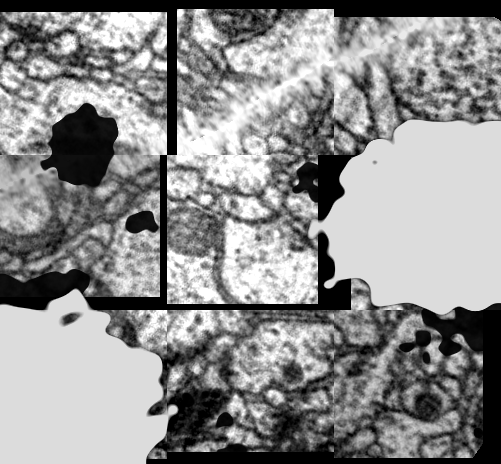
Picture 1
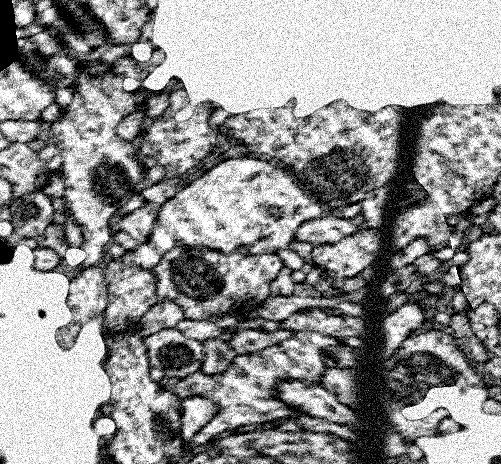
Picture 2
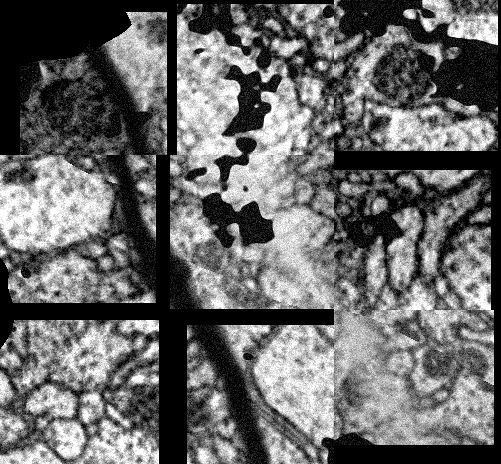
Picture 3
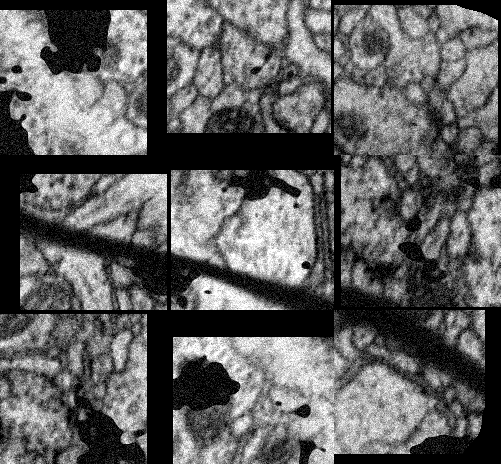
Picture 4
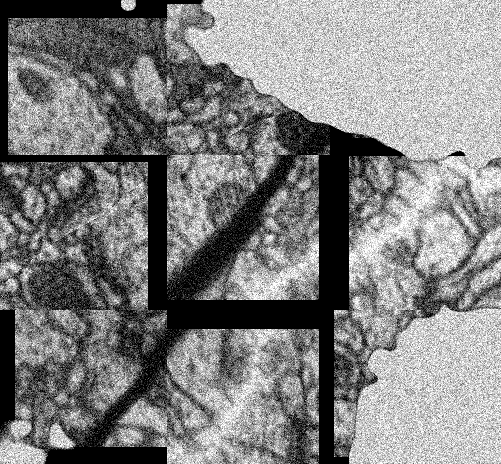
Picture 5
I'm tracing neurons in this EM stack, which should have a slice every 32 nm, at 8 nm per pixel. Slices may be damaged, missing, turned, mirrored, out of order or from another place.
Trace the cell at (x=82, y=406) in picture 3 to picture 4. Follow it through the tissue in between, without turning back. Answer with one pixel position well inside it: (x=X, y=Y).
(x=456, y=320)

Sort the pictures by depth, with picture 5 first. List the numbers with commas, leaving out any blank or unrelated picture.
5, 2, 4, 1, 3

